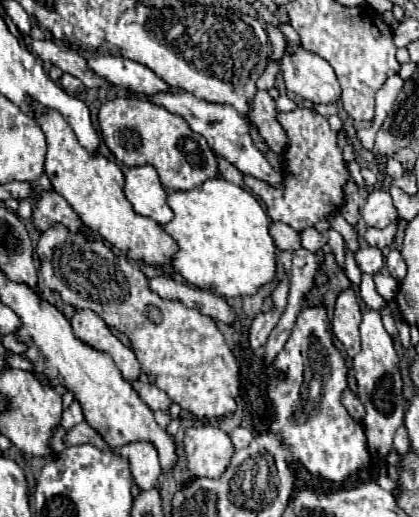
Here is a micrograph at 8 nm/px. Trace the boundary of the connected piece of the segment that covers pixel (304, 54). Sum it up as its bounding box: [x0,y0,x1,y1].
[281,44,341,104]

